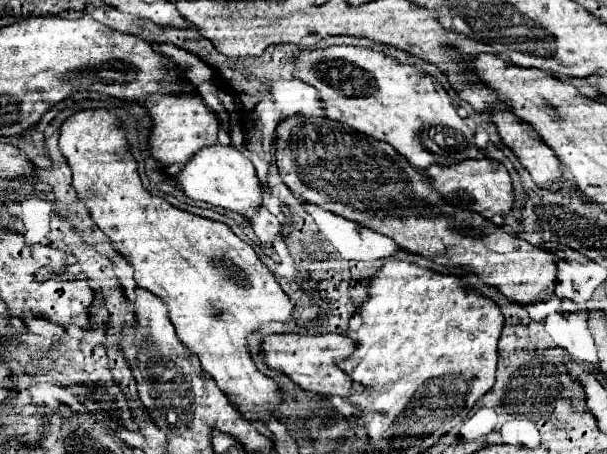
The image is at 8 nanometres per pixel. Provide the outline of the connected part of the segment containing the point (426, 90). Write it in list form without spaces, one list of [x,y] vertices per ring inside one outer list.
[[[329,46],[323,50],[301,50],[295,52],[291,58],[295,62],[293,76],[303,80],[305,84],[311,84],[319,92],[319,100],[323,102],[327,118],[339,120],[375,140],[389,142],[419,170],[425,170],[431,164],[451,166],[461,160],[481,156],[481,150],[475,146],[473,140],[473,130],[465,124],[463,118],[459,118],[457,108],[445,96],[445,88],[429,72],[423,72],[411,64],[399,64],[395,58],[385,56],[379,50],[359,46]]]

